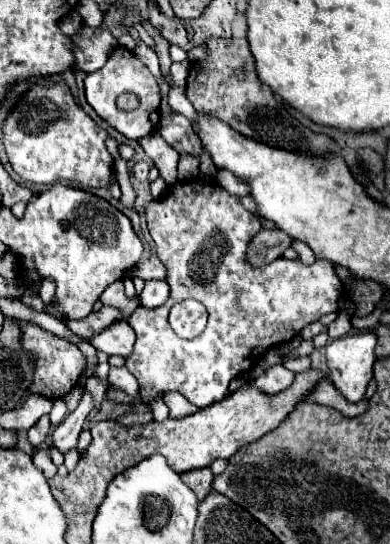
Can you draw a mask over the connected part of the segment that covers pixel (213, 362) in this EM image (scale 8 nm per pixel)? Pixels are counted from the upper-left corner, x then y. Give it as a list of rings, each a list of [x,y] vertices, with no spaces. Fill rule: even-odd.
[[[192,180],[176,184],[164,198],[146,206],[146,220],[156,242],[156,254],[168,268],[166,282],[170,284],[170,300],[162,308],[154,310],[138,306],[128,318],[128,324],[136,332],[136,344],[134,352],[126,358],[126,366],[140,382],[140,396],[144,402],[160,392],[166,394],[172,390],[186,396],[198,408],[220,402],[230,394],[230,380],[242,372],[248,372],[268,348],[296,338],[304,326],[318,322],[318,318],[324,314],[340,310],[338,300],[342,282],[338,282],[340,278],[334,272],[334,264],[328,260],[316,260],[314,264],[306,266],[298,259],[278,258],[270,264],[270,270],[256,270],[250,262],[246,262],[248,244],[254,234],[262,230],[262,226],[252,212],[238,204],[236,196],[230,196],[214,182],[208,184],[202,180]],[[186,298],[202,302],[210,314],[206,330],[194,340],[184,340],[178,334],[168,334],[170,308]]]

